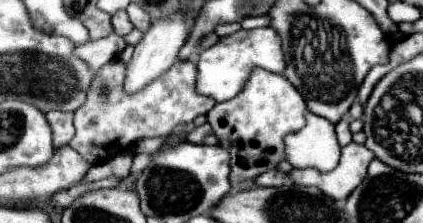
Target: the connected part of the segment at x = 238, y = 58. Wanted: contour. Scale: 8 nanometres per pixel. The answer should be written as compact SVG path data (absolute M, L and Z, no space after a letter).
M260 27L260 29L250 29L250 31L240 29L232 35L220 37L220 41L216 45L212 45L210 49L200 51L196 93L212 97L216 101L232 99L234 95L240 93L244 81L248 79L248 75L254 67L262 67L272 73L284 71L284 55L282 55L282 47L280 47L280 37L276 31L272 31L272 27Z

